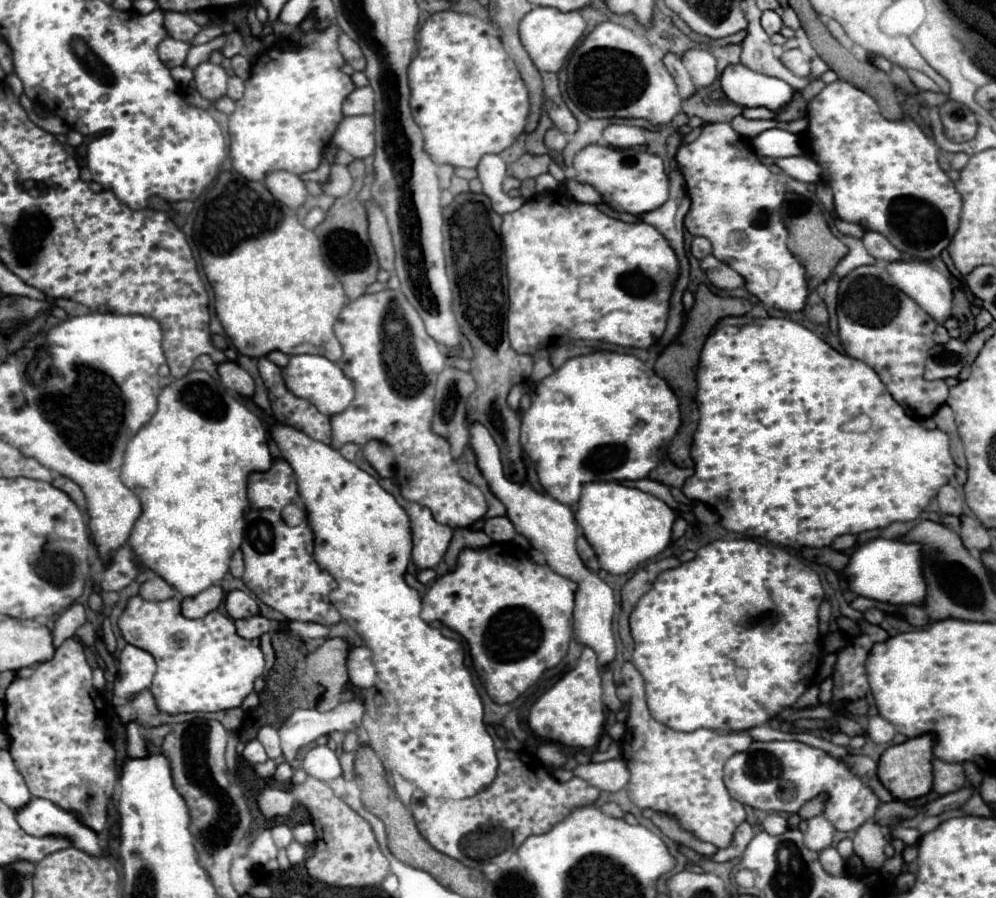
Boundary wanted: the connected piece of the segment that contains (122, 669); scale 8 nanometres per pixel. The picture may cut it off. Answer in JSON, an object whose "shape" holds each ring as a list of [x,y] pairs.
{"shape":[[[126,644],[118,662],[118,676],[114,680],[114,694],[120,698],[132,698],[136,692],[150,688],[156,672],[156,660],[150,652]]]}

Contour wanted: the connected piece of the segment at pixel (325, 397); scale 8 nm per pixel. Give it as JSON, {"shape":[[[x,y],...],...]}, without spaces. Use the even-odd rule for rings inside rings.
{"shape":[[[308,354],[292,356],[288,366],[282,372],[284,372],[284,380],[288,380],[288,388],[292,388],[292,392],[296,392],[296,396],[306,398],[312,404],[316,404],[316,408],[320,412],[324,412],[326,416],[344,412],[354,398],[352,382],[342,374],[338,364],[326,360],[324,356],[308,356]]]}

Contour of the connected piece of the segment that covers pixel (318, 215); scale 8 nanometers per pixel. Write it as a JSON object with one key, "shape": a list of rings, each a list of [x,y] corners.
{"shape":[[[312,208],[312,210],[306,214],[306,218],[304,218],[304,226],[306,226],[306,228],[316,228],[322,220],[324,220],[324,210]]]}

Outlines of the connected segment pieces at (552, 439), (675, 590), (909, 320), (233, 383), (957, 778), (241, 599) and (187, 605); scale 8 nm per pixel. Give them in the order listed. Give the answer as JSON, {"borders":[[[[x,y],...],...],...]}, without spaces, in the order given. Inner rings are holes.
{"borders":[[[[611,351],[570,358],[546,376],[531,393],[531,406],[522,414],[520,444],[532,458],[538,480],[546,494],[562,504],[576,504],[582,486],[588,482],[622,482],[646,478],[658,462],[658,450],[664,438],[674,438],[680,426],[678,398],[664,378],[658,378],[650,366],[636,356]]],[[[749,537],[710,542],[698,550],[694,560],[690,560],[678,568],[662,572],[656,578],[656,584],[652,584],[650,592],[646,592],[638,600],[636,608],[632,610],[634,616],[630,618],[630,630],[632,630],[632,638],[634,638],[632,662],[644,678],[650,714],[658,722],[670,726],[672,730],[680,730],[680,732],[692,732],[696,728],[742,732],[742,730],[750,730],[750,728],[766,724],[770,718],[774,718],[784,708],[792,706],[804,694],[804,690],[808,688],[808,680],[812,678],[812,668],[818,666],[816,660],[820,658],[820,634],[818,634],[816,612],[820,608],[822,598],[824,598],[824,590],[822,590],[820,578],[810,566],[806,566],[799,557],[788,552],[786,548],[765,544]]],[[[884,264],[860,266],[840,280],[838,338],[848,356],[866,362],[884,382],[892,398],[914,420],[930,418],[948,400],[946,382],[924,380],[924,360],[934,346],[936,322],[910,296],[886,284]]],[[[222,362],[222,364],[218,364],[218,374],[220,374],[222,384],[228,390],[232,390],[232,392],[236,392],[236,394],[240,394],[244,398],[250,398],[254,394],[254,380],[252,380],[252,376],[244,368],[240,368],[236,362]]],[[[934,758],[934,790],[938,794],[958,792],[964,784],[966,784],[966,774],[962,764]]],[[[230,590],[226,594],[226,612],[238,620],[238,618],[248,618],[248,616],[254,616],[258,614],[258,604],[256,600],[248,594],[248,592],[242,592],[242,590]]],[[[210,586],[204,592],[192,596],[192,598],[184,598],[180,612],[186,618],[204,618],[208,612],[216,610],[218,604],[222,602],[224,592],[220,586]]]]}

